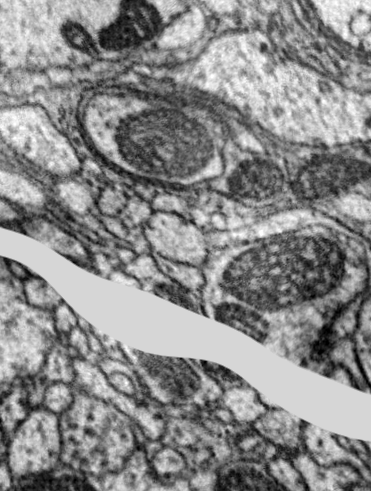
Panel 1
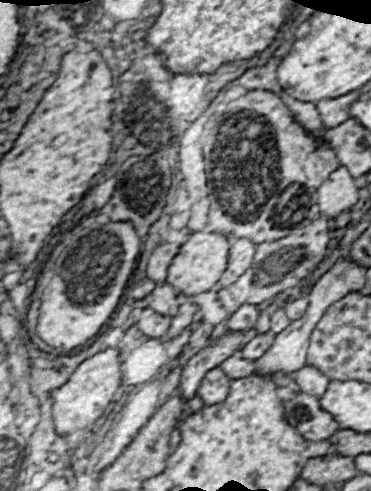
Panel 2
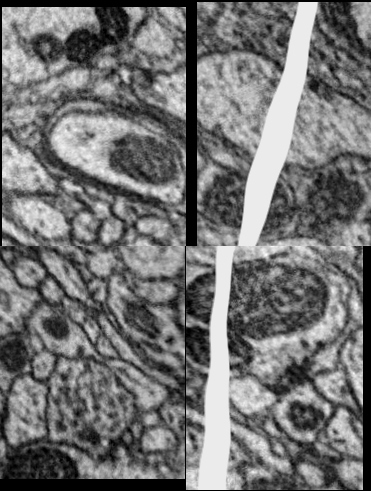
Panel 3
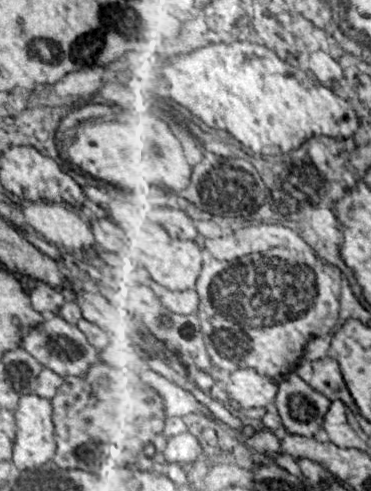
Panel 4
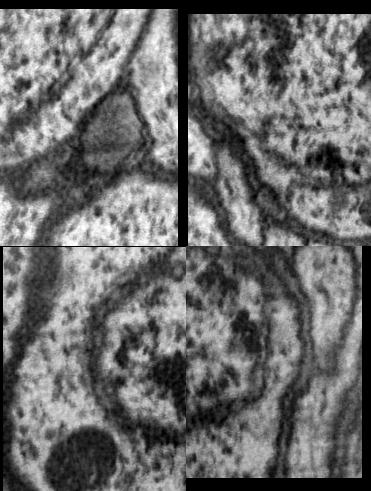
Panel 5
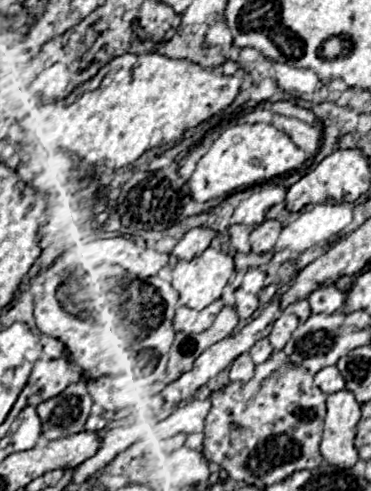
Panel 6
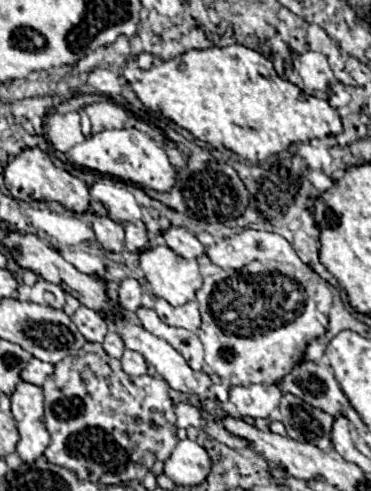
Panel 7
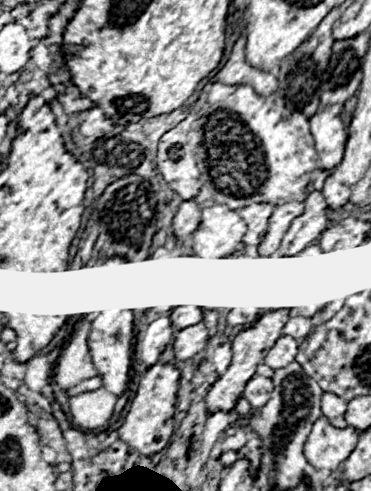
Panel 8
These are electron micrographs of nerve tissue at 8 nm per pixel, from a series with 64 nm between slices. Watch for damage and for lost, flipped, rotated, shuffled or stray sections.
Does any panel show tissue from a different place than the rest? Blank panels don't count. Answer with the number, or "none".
5

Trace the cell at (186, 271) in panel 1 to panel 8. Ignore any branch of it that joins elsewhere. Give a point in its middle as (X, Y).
(256, 216)

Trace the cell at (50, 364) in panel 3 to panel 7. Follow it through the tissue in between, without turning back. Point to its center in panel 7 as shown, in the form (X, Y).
(38, 371)

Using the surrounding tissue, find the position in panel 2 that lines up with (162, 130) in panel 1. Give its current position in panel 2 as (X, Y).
(76, 265)

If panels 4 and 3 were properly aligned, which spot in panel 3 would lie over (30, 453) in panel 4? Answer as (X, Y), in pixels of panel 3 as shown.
(22, 431)

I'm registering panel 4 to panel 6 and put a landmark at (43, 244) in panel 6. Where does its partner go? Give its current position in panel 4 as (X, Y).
(326, 241)

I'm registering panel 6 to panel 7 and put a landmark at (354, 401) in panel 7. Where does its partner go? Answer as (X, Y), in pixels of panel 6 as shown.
(13, 395)

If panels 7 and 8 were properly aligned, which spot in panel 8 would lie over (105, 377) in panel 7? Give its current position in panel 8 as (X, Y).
(330, 335)

